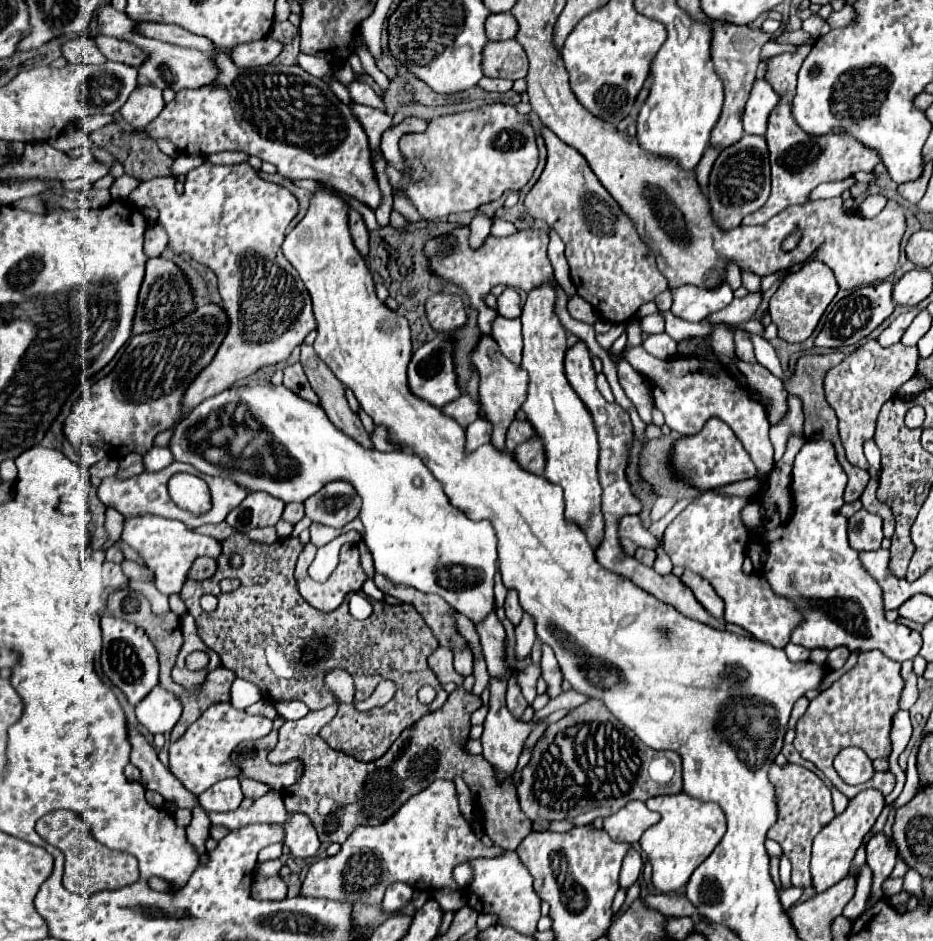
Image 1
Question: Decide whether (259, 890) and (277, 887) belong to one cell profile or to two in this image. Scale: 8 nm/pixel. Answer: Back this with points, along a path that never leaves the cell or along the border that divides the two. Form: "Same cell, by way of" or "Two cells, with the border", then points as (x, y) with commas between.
Same cell, by way of (269, 890)

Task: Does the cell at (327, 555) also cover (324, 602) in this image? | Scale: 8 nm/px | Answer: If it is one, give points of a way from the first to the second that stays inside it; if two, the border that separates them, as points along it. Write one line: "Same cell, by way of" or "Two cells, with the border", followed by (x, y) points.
Two cells, with the border (317, 548), (316, 556), (309, 564), (309, 574), (314, 581), (323, 583), (328, 580), (328, 577), (338, 566), (340, 549), (345, 544), (356, 544)

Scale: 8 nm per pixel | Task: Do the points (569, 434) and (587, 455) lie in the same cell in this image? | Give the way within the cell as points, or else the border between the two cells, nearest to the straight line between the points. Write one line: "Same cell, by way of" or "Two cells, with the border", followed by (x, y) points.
Same cell, by way of (580, 443)

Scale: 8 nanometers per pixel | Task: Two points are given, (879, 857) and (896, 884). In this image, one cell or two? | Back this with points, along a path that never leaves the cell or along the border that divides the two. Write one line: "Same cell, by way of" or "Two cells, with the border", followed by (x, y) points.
Two cells, with the border (882, 895), (882, 885), (884, 884), (884, 881), (888, 879), (888, 877), (891, 877)

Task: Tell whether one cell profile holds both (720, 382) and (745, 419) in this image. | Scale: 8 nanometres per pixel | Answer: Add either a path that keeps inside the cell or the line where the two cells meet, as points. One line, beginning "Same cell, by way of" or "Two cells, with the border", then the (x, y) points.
Same cell, by way of (724, 410), (734, 416), (746, 414)

